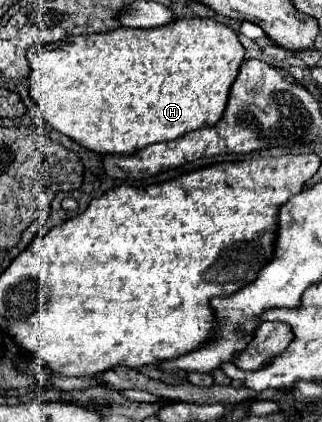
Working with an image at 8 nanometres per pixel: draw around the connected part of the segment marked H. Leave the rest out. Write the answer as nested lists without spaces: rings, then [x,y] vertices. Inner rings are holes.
[[[175,19],[167,25],[155,27],[155,29],[129,29],[129,27],[119,27],[107,33],[93,33],[93,35],[77,35],[70,36],[61,43],[39,46],[32,45],[27,50],[27,59],[31,65],[31,75],[29,75],[29,83],[31,83],[31,95],[35,99],[35,103],[39,107],[40,113],[45,121],[59,133],[71,137],[73,141],[77,141],[79,145],[101,153],[101,155],[109,155],[109,153],[121,153],[121,155],[131,155],[151,143],[163,143],[163,141],[173,141],[183,133],[201,129],[201,127],[213,127],[227,105],[227,97],[229,97],[229,89],[235,81],[235,77],[239,75],[239,65],[245,61],[245,49],[237,37],[237,33],[221,23],[221,21],[213,21],[213,19]]]

